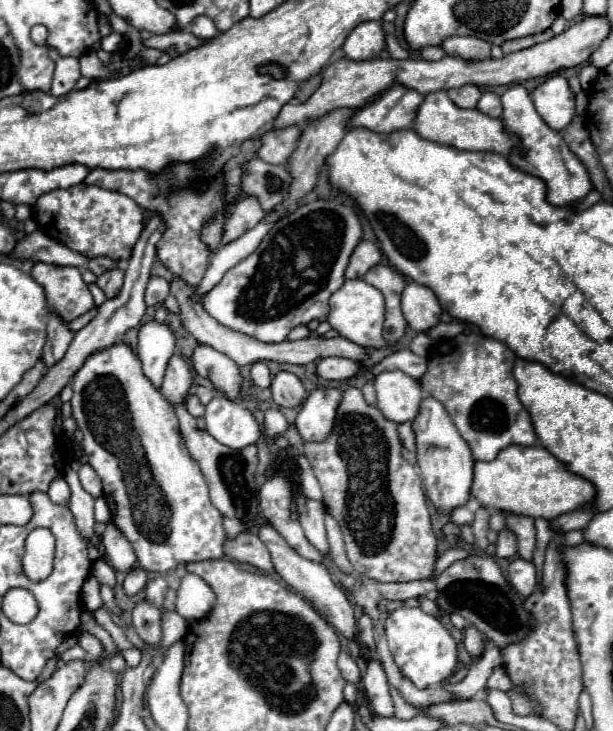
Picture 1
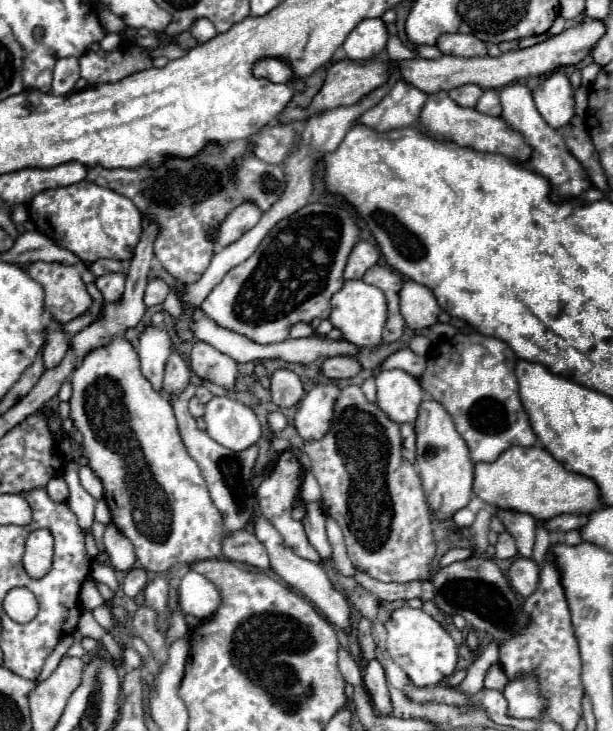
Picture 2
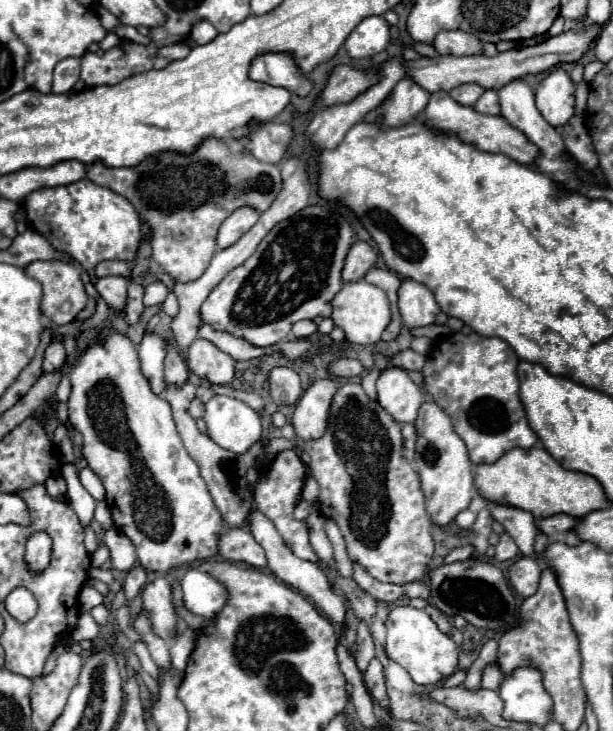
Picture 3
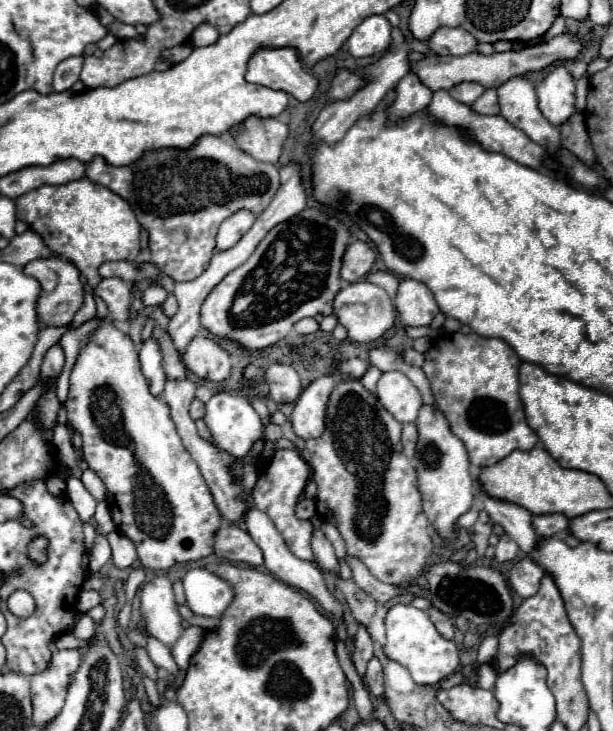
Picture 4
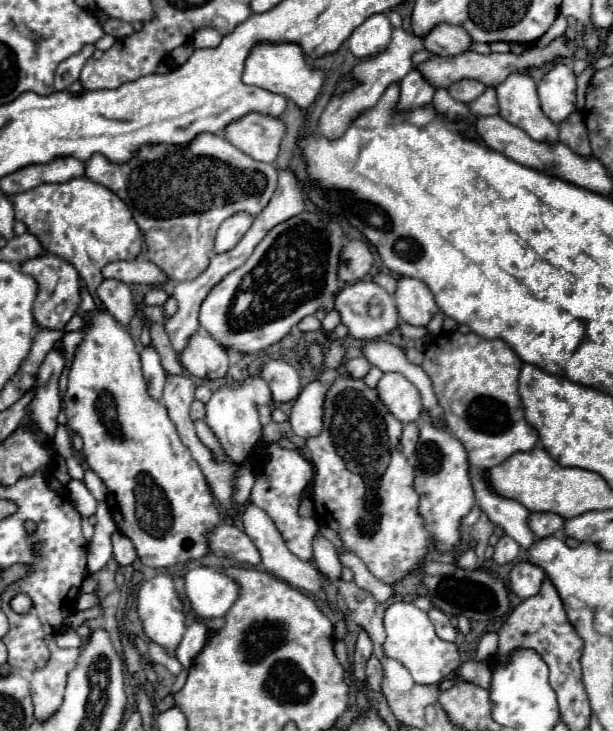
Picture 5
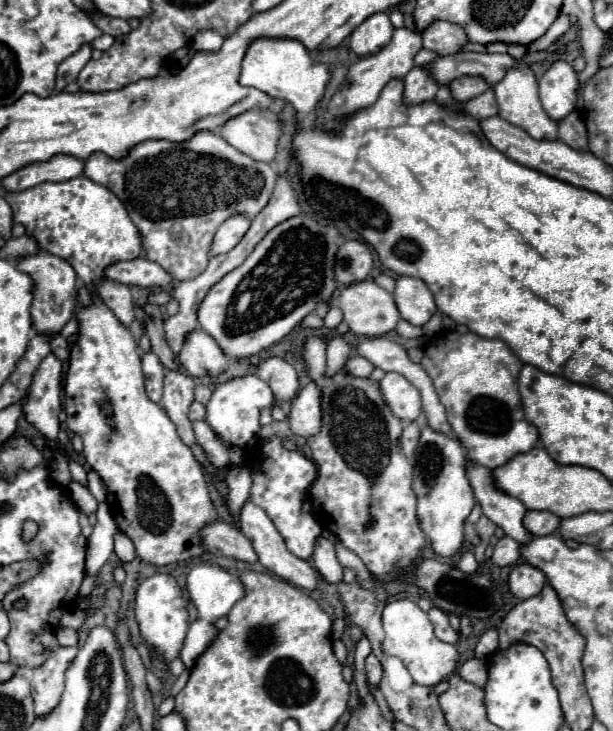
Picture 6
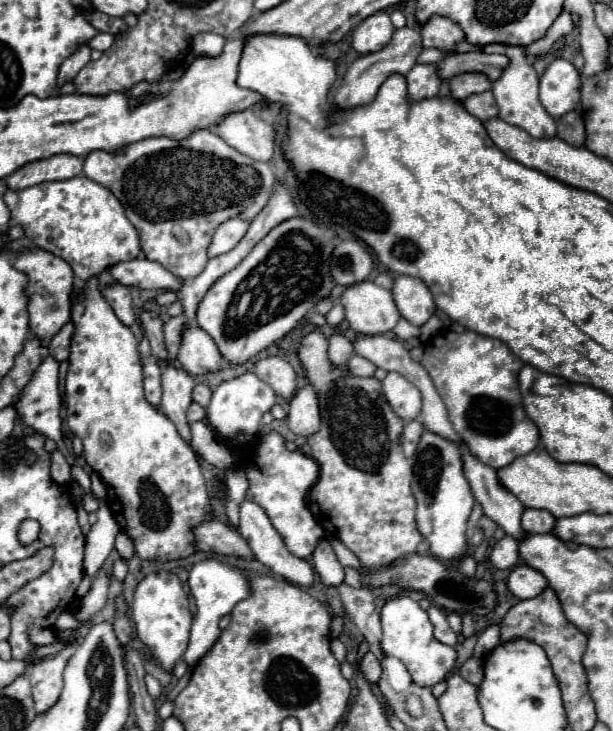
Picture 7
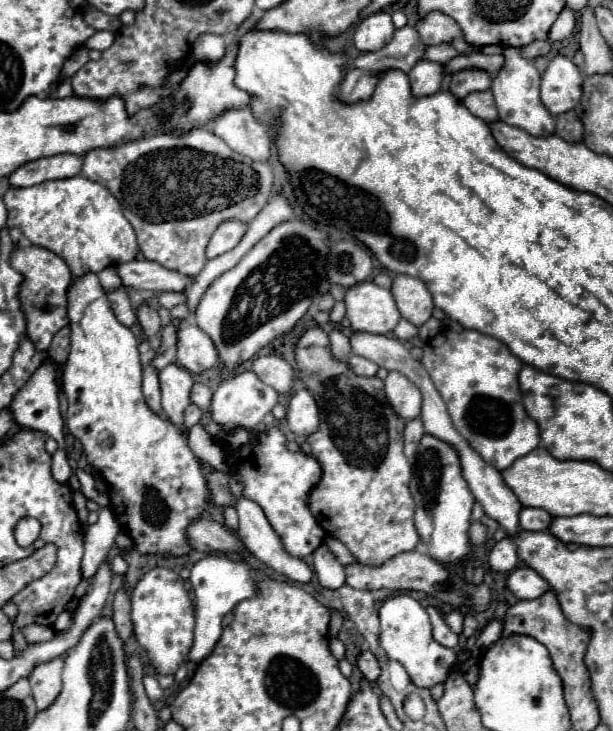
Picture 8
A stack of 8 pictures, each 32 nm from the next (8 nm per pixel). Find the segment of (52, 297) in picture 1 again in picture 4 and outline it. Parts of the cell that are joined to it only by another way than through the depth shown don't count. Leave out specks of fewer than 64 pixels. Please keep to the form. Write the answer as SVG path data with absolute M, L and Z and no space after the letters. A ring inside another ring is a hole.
M46 258L46 260L32 260L26 264L24 272L36 278L42 286L42 294L38 298L38 316L48 326L68 326L74 314L84 304L84 288L80 282L80 270L66 258Z

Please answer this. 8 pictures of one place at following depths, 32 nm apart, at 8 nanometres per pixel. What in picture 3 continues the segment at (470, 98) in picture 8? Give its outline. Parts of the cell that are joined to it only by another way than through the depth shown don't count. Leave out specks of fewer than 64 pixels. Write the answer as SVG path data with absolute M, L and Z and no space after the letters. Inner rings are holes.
M486 90L480 100L474 104L474 110L482 112L482 114L500 114L500 102L498 102L498 92L496 90Z

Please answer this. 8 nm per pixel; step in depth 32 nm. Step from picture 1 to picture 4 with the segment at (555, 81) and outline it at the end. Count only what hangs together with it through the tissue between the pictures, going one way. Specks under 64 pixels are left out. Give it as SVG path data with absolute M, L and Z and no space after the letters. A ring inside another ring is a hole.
M556 66L538 86L538 108L544 118L560 126L574 114L574 80L564 66Z

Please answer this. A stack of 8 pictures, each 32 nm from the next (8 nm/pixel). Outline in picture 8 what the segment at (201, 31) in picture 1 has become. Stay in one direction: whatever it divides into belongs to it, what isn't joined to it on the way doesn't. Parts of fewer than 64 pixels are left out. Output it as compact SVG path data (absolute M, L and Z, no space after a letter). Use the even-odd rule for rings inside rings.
M200 34L192 46L194 58L204 60L204 62L216 62L224 56L226 42L222 36L216 34Z

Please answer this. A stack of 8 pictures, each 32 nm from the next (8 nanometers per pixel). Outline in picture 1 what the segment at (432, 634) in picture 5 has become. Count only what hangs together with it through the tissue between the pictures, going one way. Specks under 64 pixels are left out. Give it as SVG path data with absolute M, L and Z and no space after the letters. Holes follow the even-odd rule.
M402 606L390 612L390 616L384 622L384 628L388 638L388 648L392 652L396 666L402 670L406 678L414 682L416 688L442 684L454 674L458 664L458 646L436 616L430 616L420 608Z

